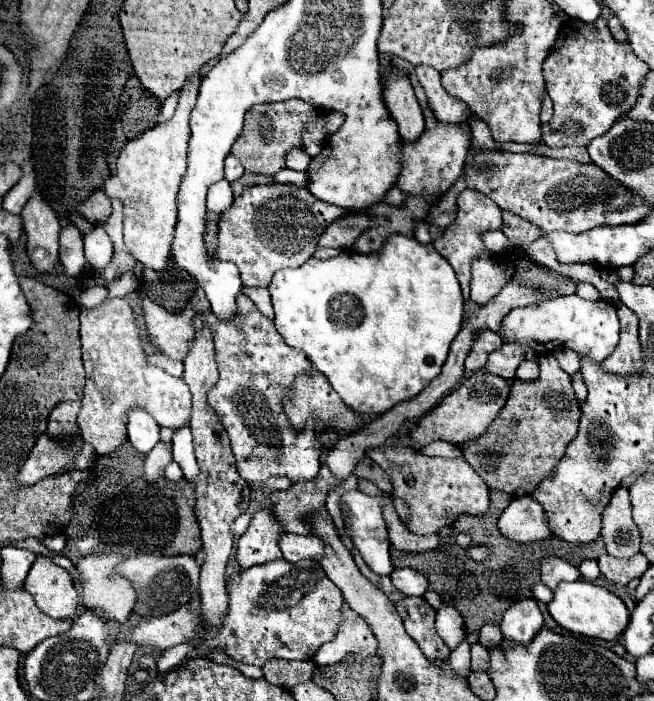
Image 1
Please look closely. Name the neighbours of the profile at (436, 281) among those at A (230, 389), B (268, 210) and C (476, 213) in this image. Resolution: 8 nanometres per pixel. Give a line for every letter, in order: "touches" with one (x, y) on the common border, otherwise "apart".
A: touches (289, 344)
B: touches (288, 267)
C: touches (447, 263)

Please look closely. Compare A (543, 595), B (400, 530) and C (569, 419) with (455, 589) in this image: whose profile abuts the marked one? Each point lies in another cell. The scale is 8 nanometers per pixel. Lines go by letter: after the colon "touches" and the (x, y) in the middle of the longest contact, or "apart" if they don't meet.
A: touches (531, 587)
B: touches (416, 552)
C: touches (502, 491)

